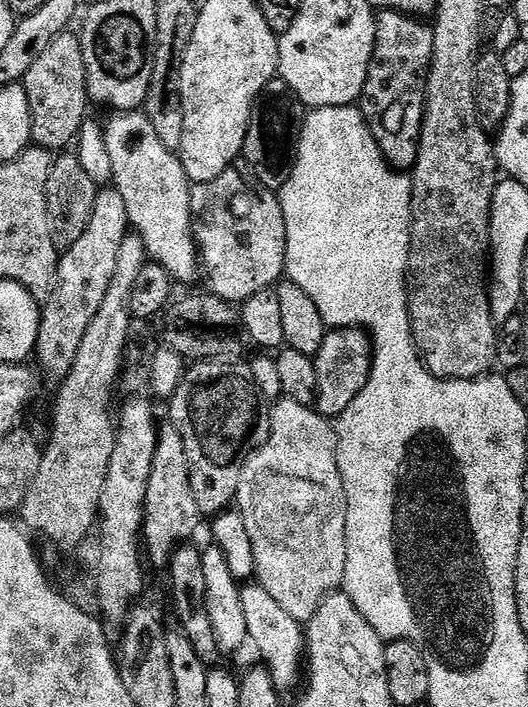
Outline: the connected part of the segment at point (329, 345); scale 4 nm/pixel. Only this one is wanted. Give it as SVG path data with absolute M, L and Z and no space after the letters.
M337 328L329 331L328 337L322 342L322 350L315 356L316 369L318 370L318 394L314 405L317 412L325 418L338 418L366 390L366 382L370 378L372 369L372 337L362 328Z

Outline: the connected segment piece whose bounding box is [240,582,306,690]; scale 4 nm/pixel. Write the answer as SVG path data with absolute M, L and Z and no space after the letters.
M248 582L240 589L242 610L246 610L246 630L251 647L260 651L263 667L274 678L277 688L287 690L302 680L302 665L306 660L306 632L301 621L290 618L259 582Z

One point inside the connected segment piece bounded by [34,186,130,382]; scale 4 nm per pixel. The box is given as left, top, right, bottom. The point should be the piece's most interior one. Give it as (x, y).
(83, 276)

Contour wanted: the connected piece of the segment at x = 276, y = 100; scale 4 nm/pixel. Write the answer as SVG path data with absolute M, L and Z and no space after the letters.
M279 78L271 80L260 91L256 105L252 107L242 160L245 160L243 163L255 174L258 182L272 192L279 193L286 182L290 182L290 174L294 174L296 148L300 145L305 115L306 109L298 94L294 94L288 83Z

